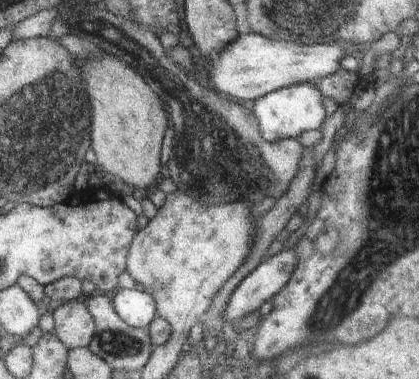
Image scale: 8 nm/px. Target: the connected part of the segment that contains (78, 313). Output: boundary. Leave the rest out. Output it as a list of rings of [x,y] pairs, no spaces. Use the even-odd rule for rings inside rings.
[[[83,299],[58,306],[52,313],[54,334],[70,348],[87,348],[95,332],[95,320]]]

